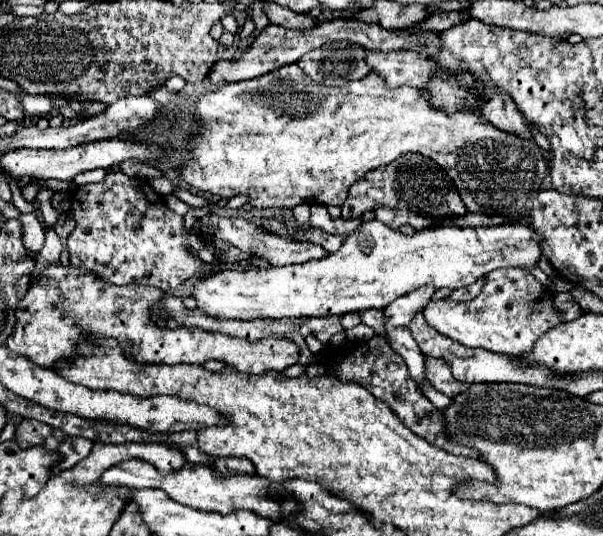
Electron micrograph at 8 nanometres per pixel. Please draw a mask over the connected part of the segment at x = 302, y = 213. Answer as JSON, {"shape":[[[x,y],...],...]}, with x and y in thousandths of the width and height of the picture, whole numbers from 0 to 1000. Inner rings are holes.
{"shape":[[[496,379],[493,386],[486,386],[486,401],[489,401],[489,412],[499,424],[509,424],[509,416],[512,416],[512,379]]]}

